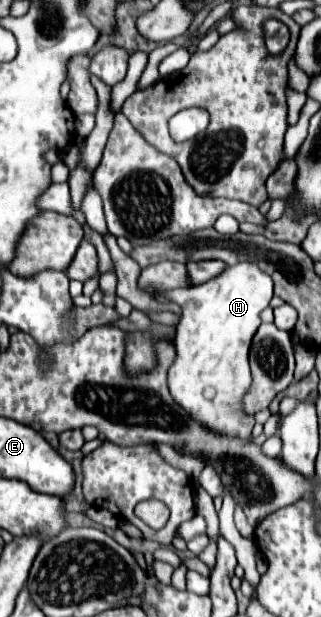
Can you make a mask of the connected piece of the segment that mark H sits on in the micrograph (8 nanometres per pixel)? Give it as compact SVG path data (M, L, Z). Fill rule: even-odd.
M238 262L234 266L228 266L220 276L198 284L190 288L178 288L168 290L164 296L168 296L172 302L180 304L182 318L178 322L176 332L176 358L172 366L168 368L168 388L178 406L182 406L192 420L198 420L204 428L232 438L248 438L254 426L254 416L246 414L242 410L244 394L248 392L252 384L250 366L248 366L248 354L252 338L260 326L260 312L270 304L272 300L272 280L270 276L264 276L258 266L250 262Z

